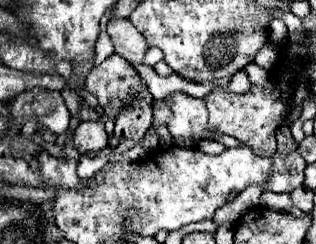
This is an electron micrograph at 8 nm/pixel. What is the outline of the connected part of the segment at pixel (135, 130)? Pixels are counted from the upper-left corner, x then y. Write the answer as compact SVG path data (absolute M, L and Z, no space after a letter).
M144 88L144 92L140 92L140 100L136 100L136 104L132 104L132 108L124 108L124 112L120 112L120 116L116 118L116 128L114 128L114 136L122 142L124 138L128 140L142 140L148 124L152 120L152 94L148 92L148 88Z

